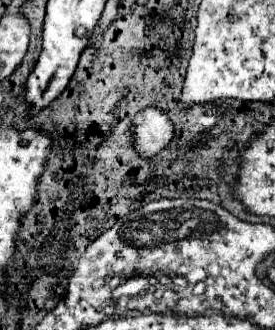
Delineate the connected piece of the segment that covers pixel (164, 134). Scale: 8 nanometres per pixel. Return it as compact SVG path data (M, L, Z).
M147 108L133 120L135 150L141 156L159 154L173 138L173 122L159 110Z

